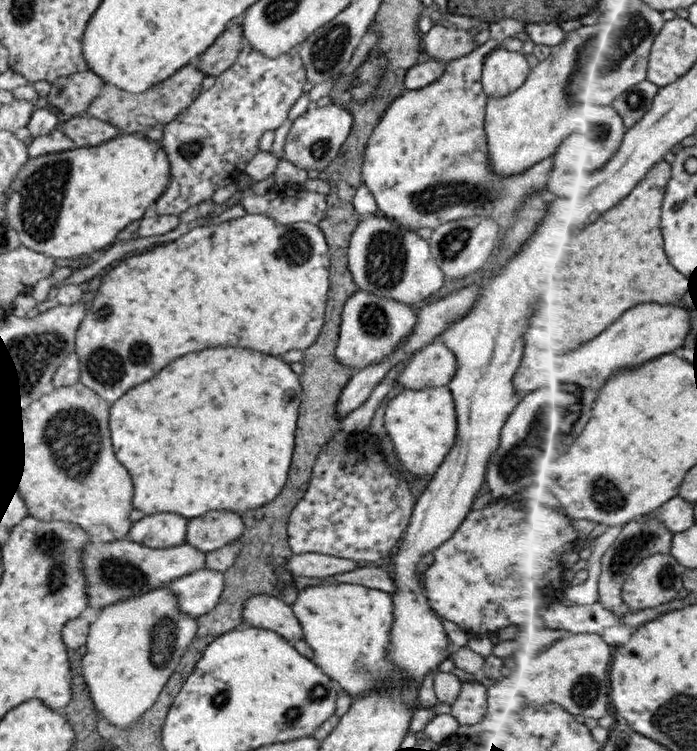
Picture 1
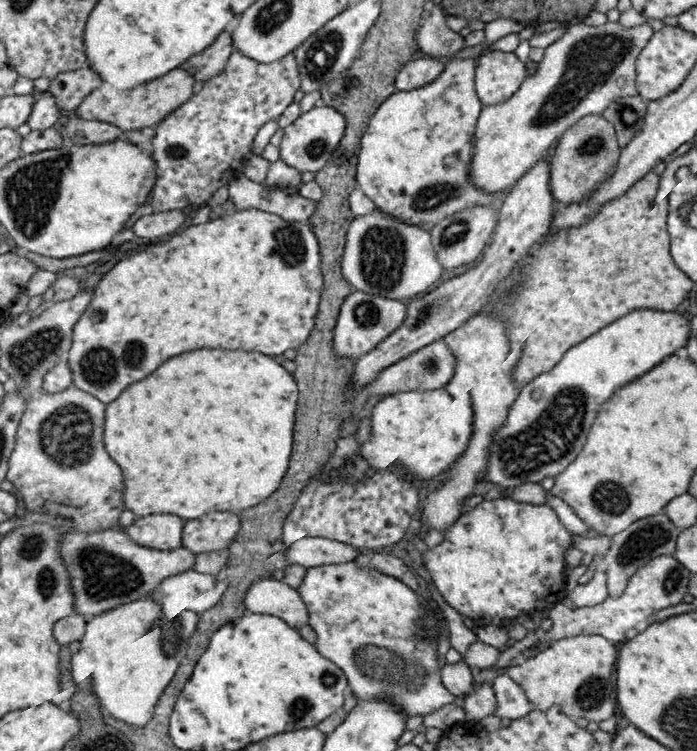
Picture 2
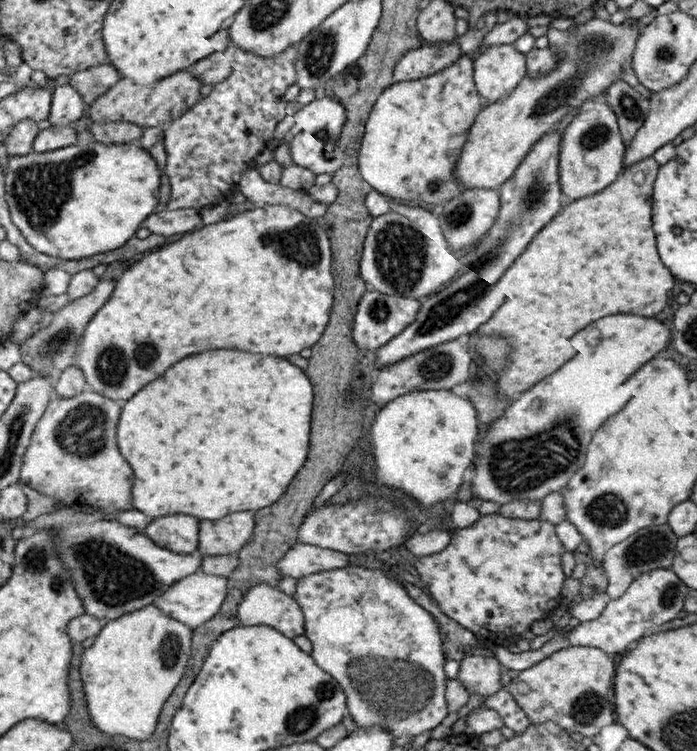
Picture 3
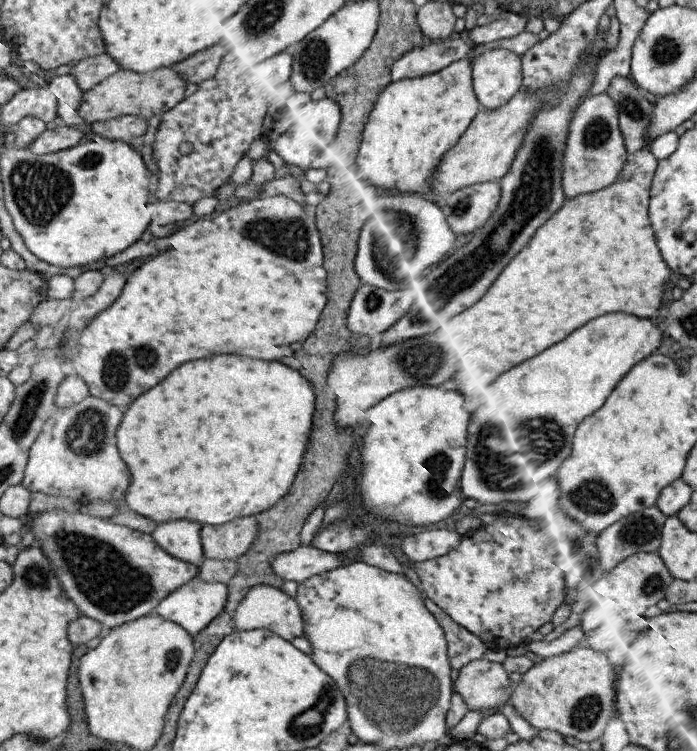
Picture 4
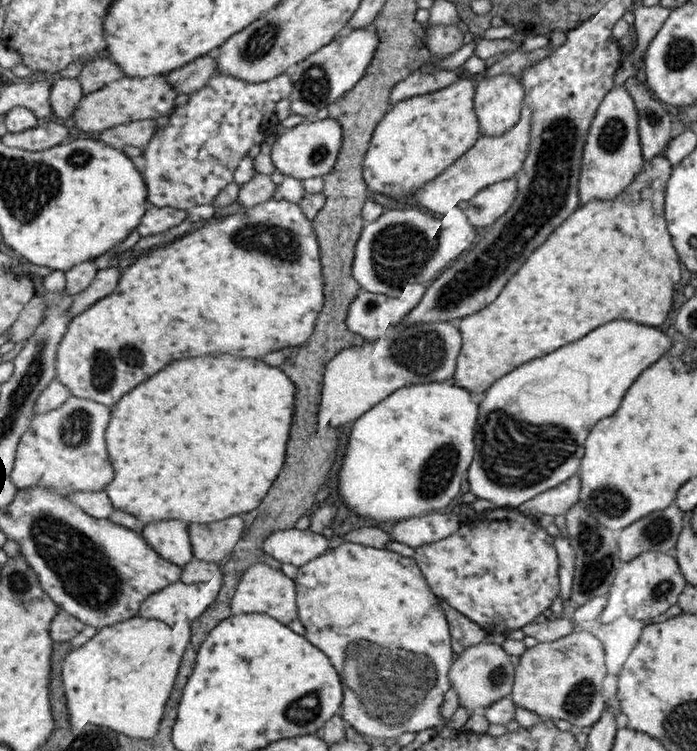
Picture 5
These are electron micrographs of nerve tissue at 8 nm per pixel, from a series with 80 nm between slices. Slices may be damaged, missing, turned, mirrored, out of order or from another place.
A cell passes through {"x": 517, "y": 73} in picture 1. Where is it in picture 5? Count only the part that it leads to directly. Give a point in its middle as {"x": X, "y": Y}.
{"x": 499, "y": 99}

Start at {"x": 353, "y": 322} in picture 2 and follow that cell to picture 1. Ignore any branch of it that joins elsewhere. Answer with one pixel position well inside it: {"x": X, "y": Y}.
{"x": 372, "y": 328}

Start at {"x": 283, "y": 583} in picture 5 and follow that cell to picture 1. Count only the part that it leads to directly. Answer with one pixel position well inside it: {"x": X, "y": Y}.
{"x": 266, "y": 612}

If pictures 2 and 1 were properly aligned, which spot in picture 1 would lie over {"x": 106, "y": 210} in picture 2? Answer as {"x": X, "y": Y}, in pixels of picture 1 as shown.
{"x": 112, "y": 210}

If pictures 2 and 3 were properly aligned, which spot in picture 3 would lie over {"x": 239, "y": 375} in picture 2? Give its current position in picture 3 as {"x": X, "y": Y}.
{"x": 252, "y": 374}

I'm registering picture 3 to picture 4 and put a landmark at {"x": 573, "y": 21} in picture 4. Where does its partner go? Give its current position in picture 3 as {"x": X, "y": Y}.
{"x": 575, "y": 25}

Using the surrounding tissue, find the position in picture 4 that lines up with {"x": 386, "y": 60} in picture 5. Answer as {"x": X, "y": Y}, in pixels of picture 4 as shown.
{"x": 383, "y": 44}

